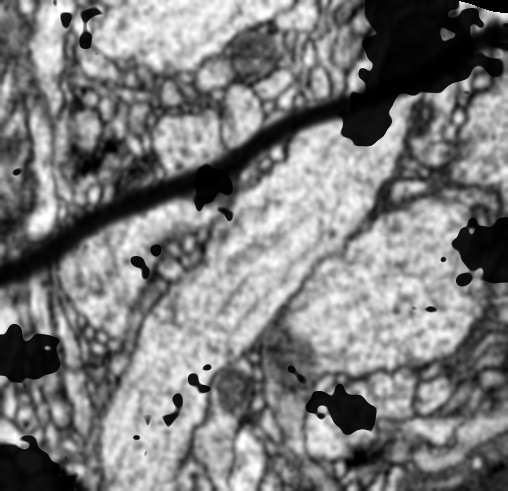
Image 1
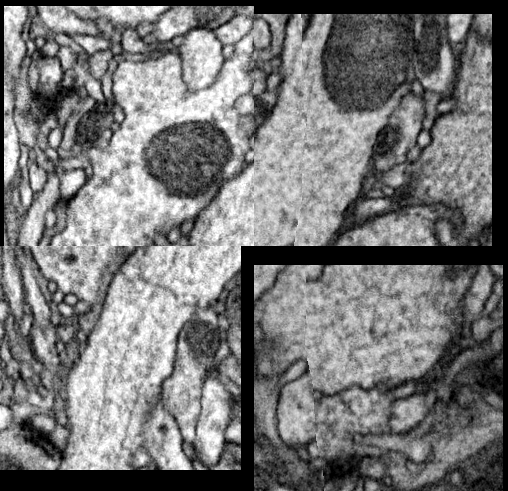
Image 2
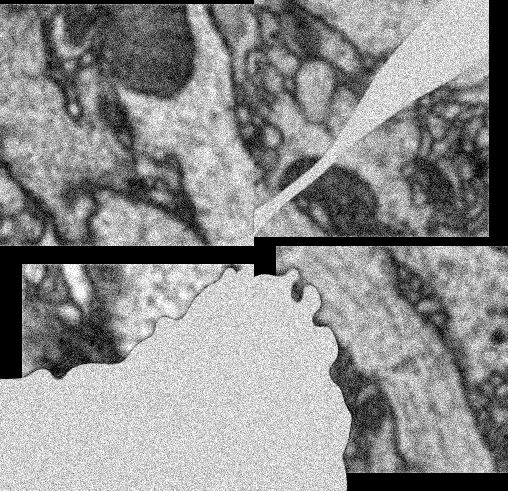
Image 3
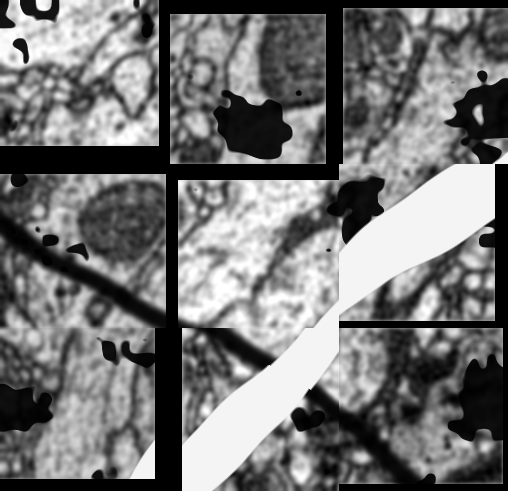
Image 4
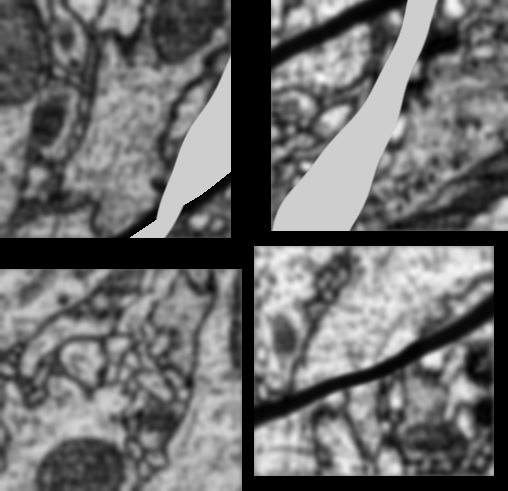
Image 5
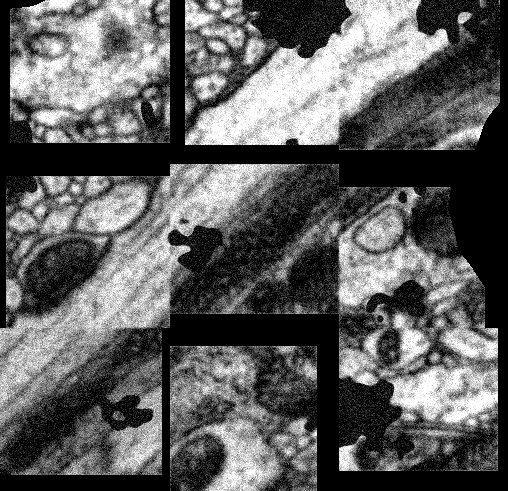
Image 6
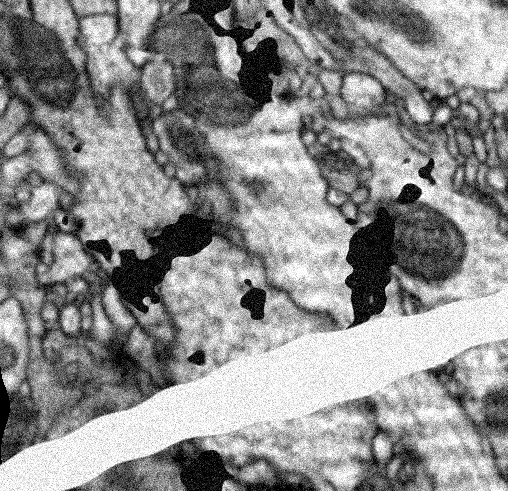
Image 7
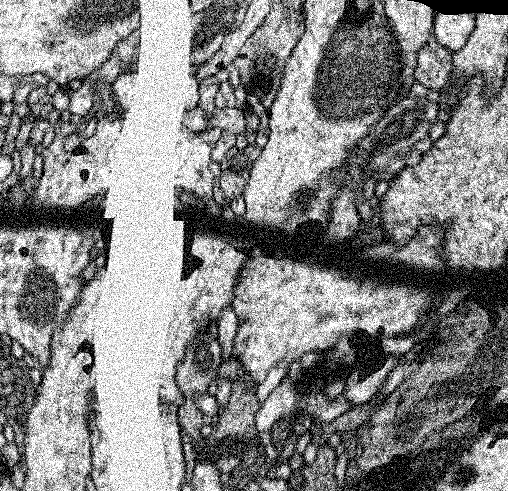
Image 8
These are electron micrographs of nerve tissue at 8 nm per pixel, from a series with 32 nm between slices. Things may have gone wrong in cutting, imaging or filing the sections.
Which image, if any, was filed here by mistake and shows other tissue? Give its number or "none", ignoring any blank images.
6

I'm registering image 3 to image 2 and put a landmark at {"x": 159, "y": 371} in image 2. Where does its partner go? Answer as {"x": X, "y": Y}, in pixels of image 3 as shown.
{"x": 407, "y": 449}

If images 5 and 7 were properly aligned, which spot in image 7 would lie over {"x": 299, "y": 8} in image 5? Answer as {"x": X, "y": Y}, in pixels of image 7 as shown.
{"x": 248, "y": 266}

